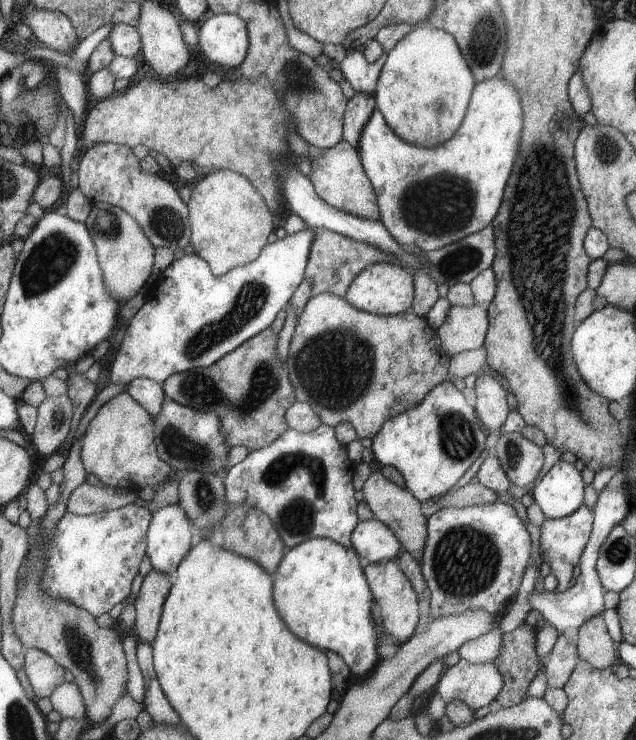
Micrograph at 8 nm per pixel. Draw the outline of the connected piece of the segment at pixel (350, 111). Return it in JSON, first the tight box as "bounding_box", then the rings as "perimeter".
{"bounding_box":[343,92,375,150],"perimeter":[[[357,92],[348,100],[344,124],[343,139],[358,150],[360,134],[368,118],[375,109],[375,95],[367,92]]]}

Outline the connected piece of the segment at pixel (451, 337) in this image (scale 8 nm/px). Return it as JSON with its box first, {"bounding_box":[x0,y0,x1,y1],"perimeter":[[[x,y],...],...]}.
{"bounding_box":[436,303,488,357],"perimeter":[[[472,303],[465,307],[451,305],[446,320],[436,331],[451,357],[484,345],[488,329],[486,305]]]}

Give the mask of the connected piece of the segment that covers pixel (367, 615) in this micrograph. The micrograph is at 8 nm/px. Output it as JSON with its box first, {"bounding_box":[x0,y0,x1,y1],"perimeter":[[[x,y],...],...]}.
{"bounding_box":[272,537,378,676],"perimeter":[[[328,537],[307,540],[287,550],[277,571],[272,575],[274,604],[282,620],[285,620],[296,636],[302,636],[302,640],[314,644],[316,648],[322,648],[322,651],[337,652],[356,676],[368,674],[378,664],[378,652],[376,652],[378,634],[370,610],[373,591],[368,588],[368,577],[364,576],[358,554],[352,546],[346,547]]]}

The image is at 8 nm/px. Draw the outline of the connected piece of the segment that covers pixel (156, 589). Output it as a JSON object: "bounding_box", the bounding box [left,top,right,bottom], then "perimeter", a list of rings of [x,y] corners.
{"bounding_box":[134,569,173,643],"perimeter":[[[152,569],[143,578],[141,589],[134,600],[137,612],[134,632],[139,642],[152,643],[156,638],[163,606],[173,581],[172,577],[165,572]]]}

